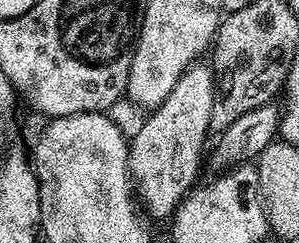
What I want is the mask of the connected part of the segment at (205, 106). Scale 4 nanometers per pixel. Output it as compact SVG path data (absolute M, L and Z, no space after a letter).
M196 63L190 65L177 79L173 91L169 91L169 99L161 103L146 114L143 126L136 131L135 137L130 138L129 148L127 150L127 166L131 169L131 180L133 182L134 192L138 200L145 206L146 212L152 218L164 217L170 218L174 214L175 208L183 201L185 194L200 180L199 164L204 164L205 149L203 153L203 144L207 141L207 133L211 129L211 115L213 113L213 99L217 90L215 87L215 71L207 63Z

